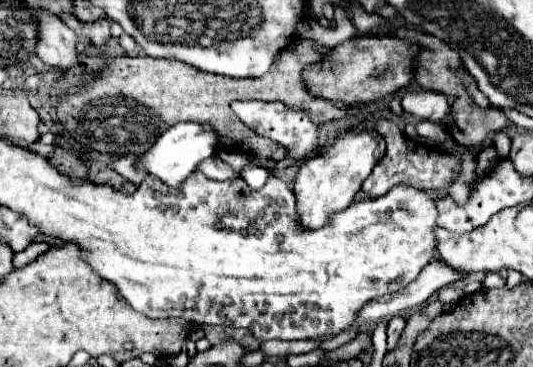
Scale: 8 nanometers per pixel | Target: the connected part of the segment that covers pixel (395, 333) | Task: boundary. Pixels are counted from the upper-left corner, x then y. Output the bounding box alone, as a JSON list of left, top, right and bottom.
[387,317,405,351]

